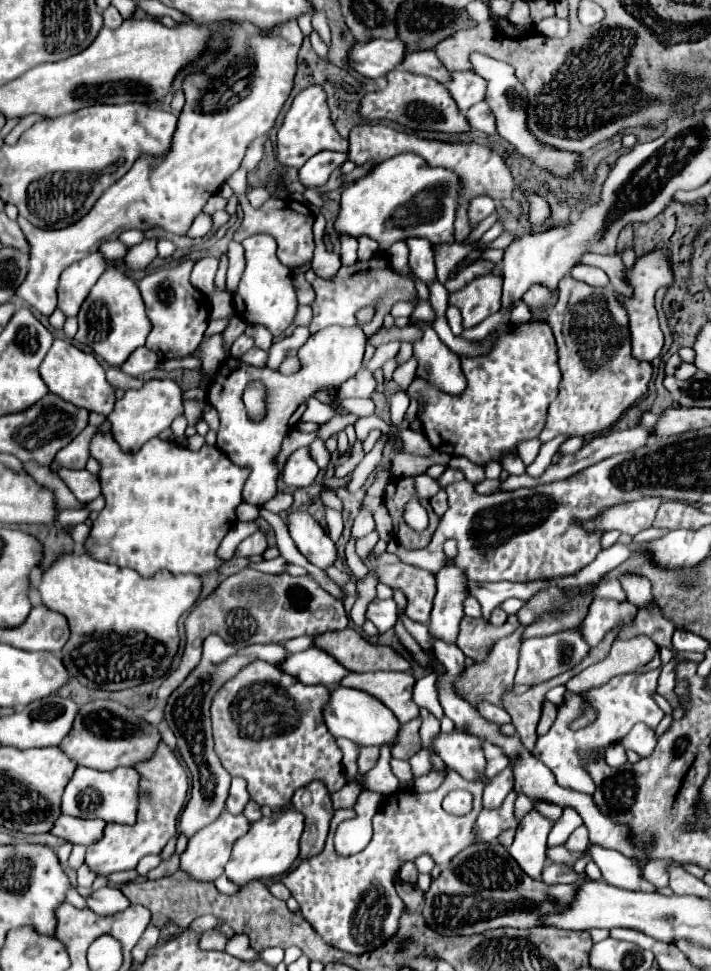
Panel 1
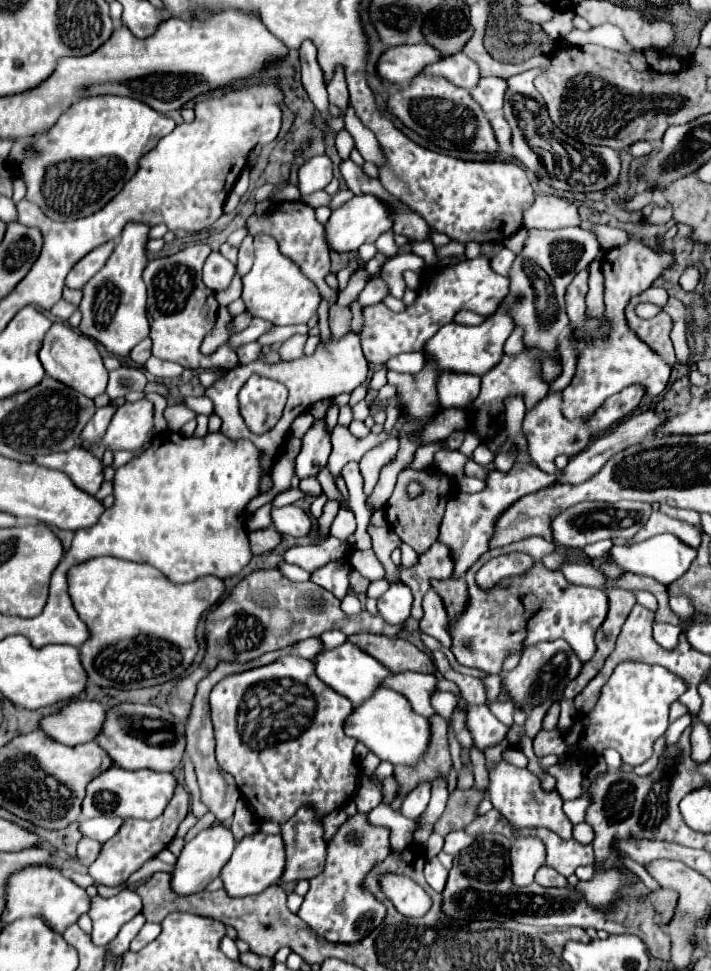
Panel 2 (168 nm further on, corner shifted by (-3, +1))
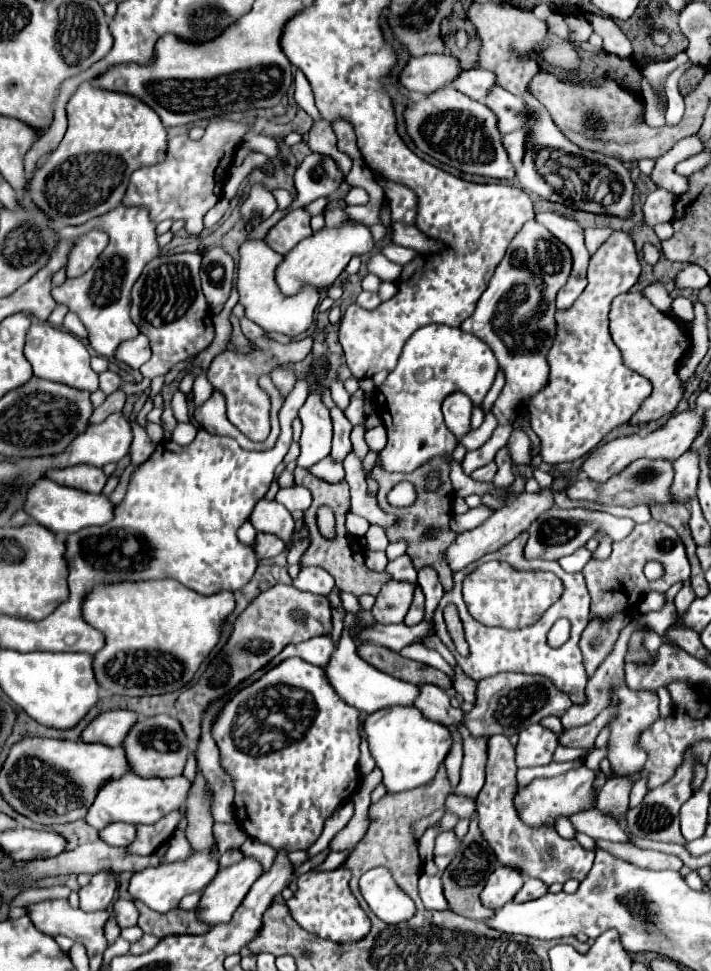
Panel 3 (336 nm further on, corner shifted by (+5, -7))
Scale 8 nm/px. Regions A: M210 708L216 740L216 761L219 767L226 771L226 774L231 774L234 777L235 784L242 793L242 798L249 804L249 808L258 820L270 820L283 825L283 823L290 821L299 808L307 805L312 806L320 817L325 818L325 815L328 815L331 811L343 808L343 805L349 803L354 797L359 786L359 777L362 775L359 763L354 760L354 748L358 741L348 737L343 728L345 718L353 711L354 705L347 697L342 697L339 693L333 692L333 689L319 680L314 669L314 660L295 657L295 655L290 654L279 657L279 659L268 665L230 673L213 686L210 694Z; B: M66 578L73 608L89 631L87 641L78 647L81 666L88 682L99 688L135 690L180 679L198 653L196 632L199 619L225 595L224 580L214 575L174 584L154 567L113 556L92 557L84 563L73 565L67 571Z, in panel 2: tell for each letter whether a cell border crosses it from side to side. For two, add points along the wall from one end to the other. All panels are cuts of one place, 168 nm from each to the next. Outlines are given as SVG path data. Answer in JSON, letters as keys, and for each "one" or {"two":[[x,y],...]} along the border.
{"A":"one","B":"one"}

